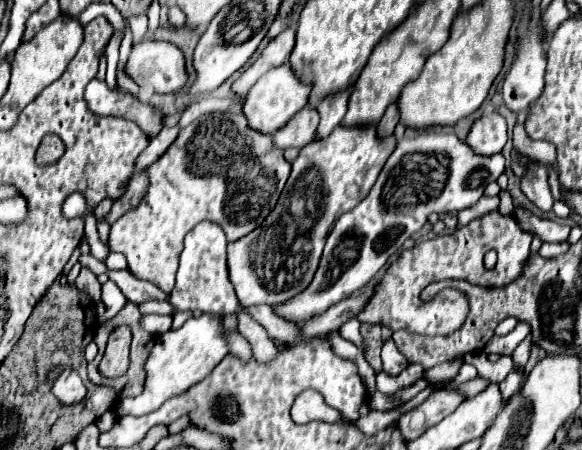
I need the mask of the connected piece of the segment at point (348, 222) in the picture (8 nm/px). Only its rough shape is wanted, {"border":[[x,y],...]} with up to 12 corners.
{"border":[[456,135],[404,137],[336,221],[312,285],[274,311],[324,313],[366,287],[430,213],[502,173]]}

